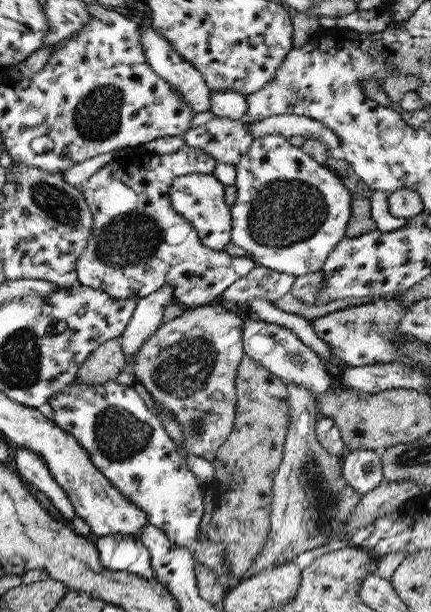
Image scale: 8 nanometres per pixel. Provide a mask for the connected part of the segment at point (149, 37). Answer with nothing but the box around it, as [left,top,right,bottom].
[138,23,210,114]

